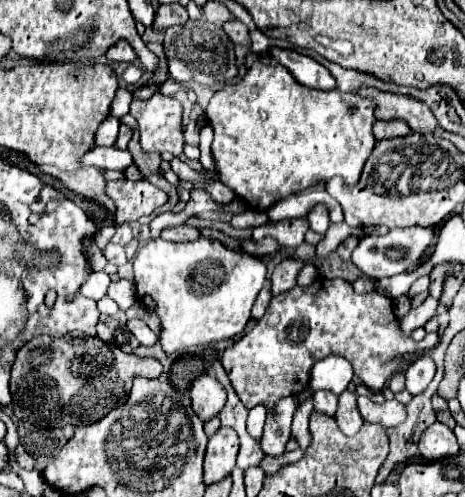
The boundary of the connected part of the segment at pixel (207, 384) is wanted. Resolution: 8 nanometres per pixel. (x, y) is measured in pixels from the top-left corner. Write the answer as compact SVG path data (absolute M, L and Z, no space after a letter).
M204 374L192 382L190 398L194 412L200 416L200 420L206 422L218 416L218 412L226 404L226 390L214 376Z

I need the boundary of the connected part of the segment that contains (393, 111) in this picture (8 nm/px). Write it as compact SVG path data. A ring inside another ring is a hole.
M360 86L356 90L362 96L374 98L378 102L376 106L376 118L378 120L392 120L392 118L404 118L408 126L414 132L420 134L432 134L438 128L438 122L430 108L422 104L420 100L414 100L410 94L394 94L394 92L382 92L374 90L370 86Z

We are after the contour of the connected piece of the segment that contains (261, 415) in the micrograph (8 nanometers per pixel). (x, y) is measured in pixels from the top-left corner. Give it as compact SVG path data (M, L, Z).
M258 406L258 408L250 410L250 414L248 414L248 434L254 440L260 440L262 428L264 428L264 420L266 420L266 408Z

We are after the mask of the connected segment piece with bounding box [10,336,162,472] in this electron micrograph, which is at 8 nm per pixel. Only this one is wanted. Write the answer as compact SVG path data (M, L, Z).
M98 336L32 338L18 350L10 380L14 416L22 422L18 424L18 464L26 470L42 472L78 424L94 424L126 402L134 376L158 378L160 374L162 364L156 358L126 354Z

